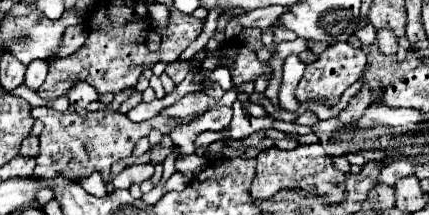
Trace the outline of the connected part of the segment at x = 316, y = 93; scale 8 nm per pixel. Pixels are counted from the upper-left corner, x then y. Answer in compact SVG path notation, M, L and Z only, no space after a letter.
M335 42L315 62L307 64L305 74L295 90L295 96L299 98L299 102L325 100L327 106L335 106L339 102L341 94L361 76L365 66L367 66L367 60L365 60L365 52L361 48L355 48L349 42Z

